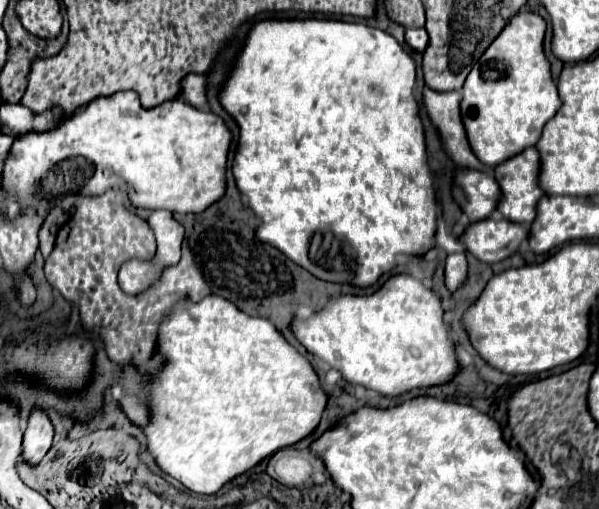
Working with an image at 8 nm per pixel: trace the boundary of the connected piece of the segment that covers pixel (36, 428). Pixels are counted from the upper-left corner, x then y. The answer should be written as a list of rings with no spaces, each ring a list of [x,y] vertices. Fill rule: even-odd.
[[[35,406],[29,416],[27,432],[23,436],[23,452],[21,452],[23,460],[29,466],[37,466],[41,462],[41,456],[51,448],[51,440],[53,440],[53,426],[49,418],[43,414],[43,410]]]

